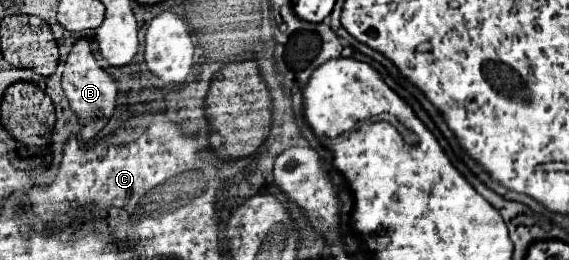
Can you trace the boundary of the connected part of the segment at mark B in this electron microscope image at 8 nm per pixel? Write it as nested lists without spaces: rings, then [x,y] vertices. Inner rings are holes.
[[[77,40],[71,48],[71,54],[69,54],[69,58],[65,62],[65,70],[63,70],[63,92],[71,104],[71,110],[79,118],[81,140],[87,142],[93,136],[97,136],[97,132],[113,116],[115,98],[117,98],[117,82],[103,68],[97,66],[87,40]]]

